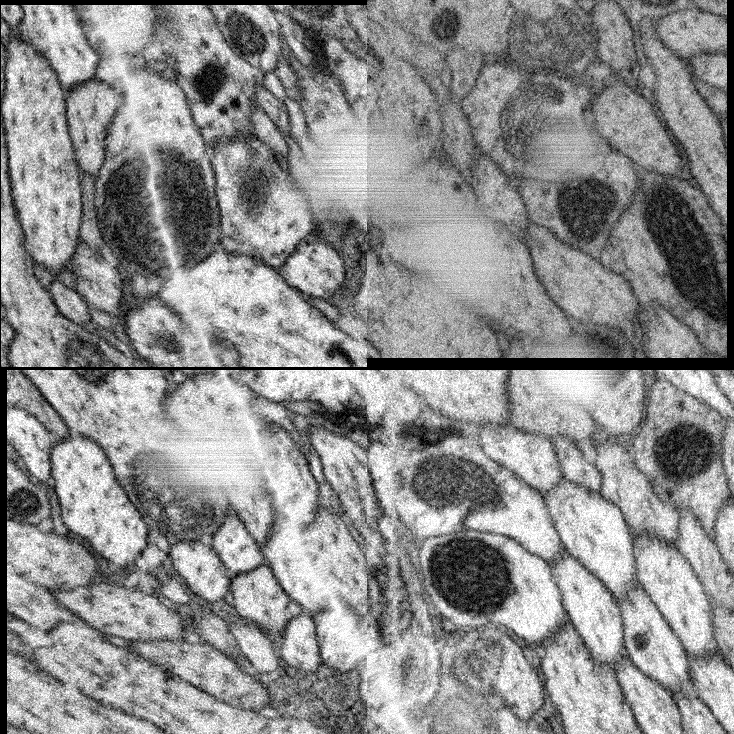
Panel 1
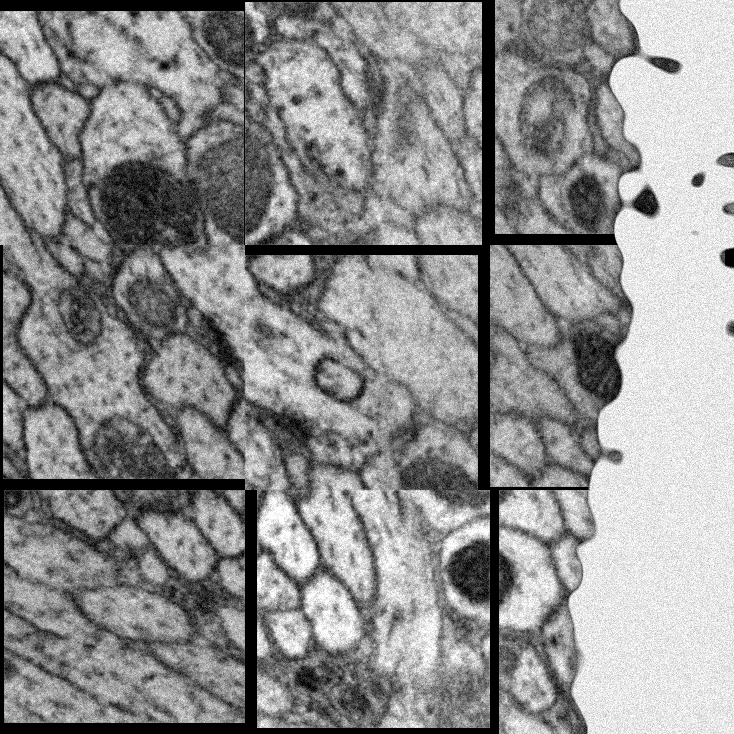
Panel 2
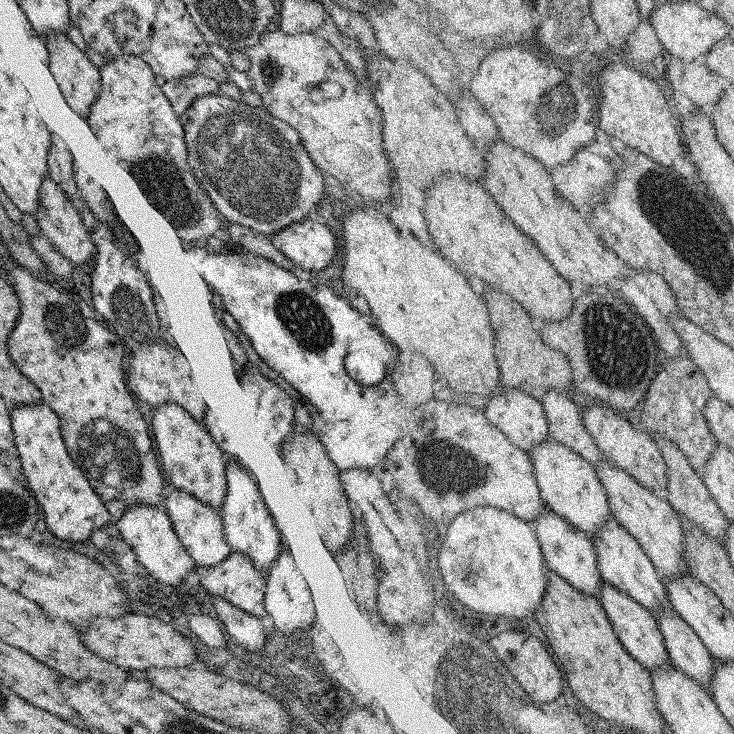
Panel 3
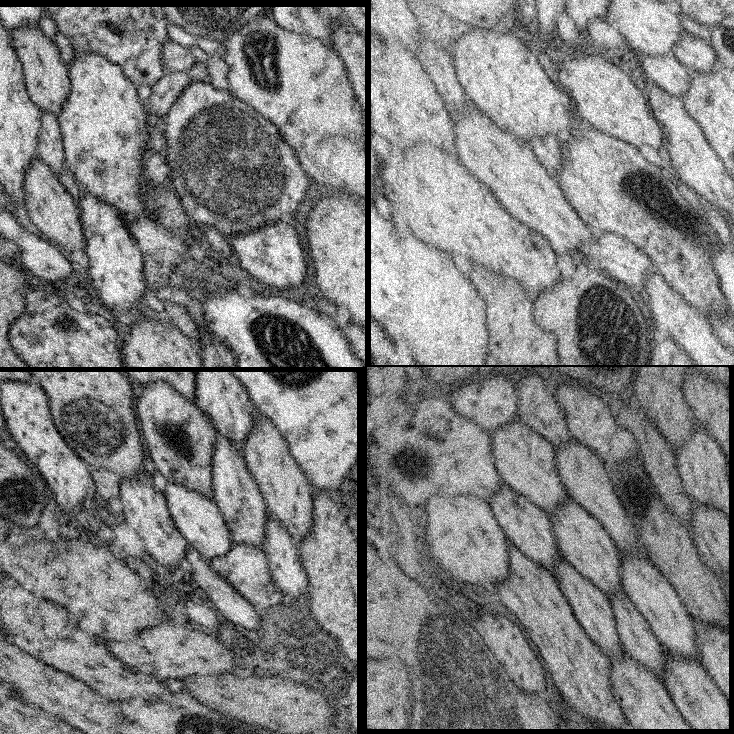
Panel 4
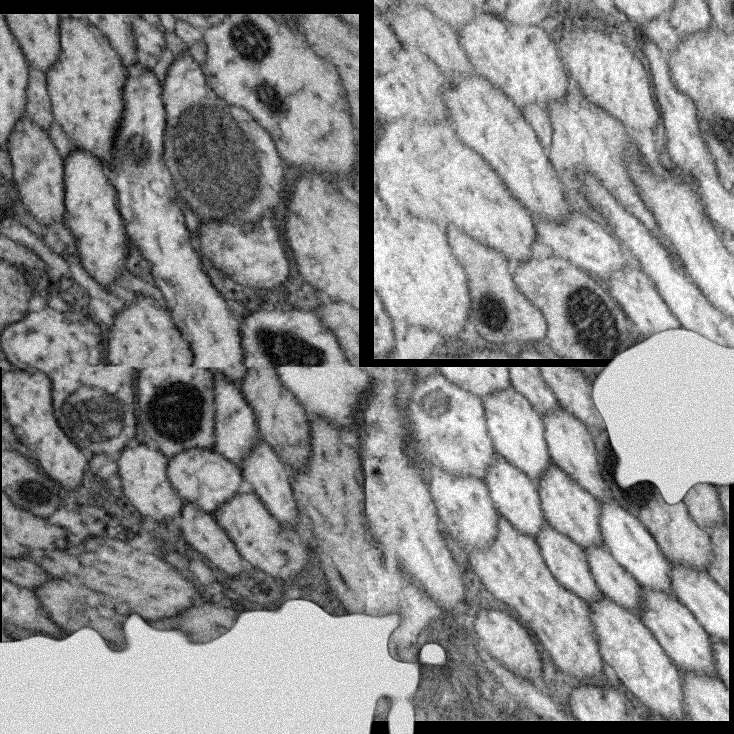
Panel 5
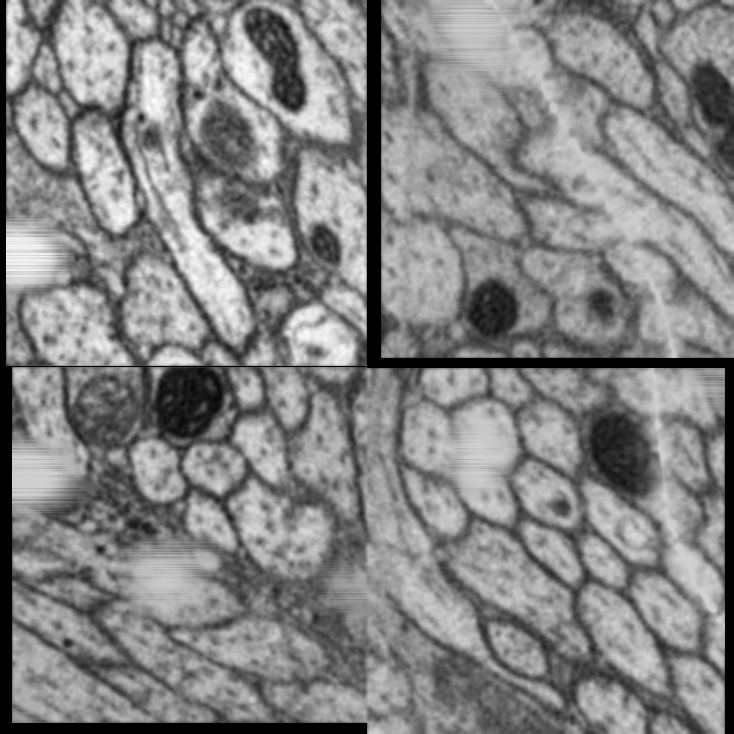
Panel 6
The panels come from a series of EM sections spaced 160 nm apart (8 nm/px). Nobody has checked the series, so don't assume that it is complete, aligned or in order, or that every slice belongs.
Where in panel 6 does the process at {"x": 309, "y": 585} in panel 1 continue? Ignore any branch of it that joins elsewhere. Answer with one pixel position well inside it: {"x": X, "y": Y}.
{"x": 247, "y": 383}

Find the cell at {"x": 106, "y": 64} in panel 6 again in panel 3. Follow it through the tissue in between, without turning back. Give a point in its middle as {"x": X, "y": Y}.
{"x": 138, "y": 151}

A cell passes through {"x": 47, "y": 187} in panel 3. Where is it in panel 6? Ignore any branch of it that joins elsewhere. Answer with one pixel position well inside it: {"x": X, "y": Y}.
{"x": 38, "y": 117}

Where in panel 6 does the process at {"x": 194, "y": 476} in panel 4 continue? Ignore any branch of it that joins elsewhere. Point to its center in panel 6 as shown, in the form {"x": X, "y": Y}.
{"x": 188, "y": 394}

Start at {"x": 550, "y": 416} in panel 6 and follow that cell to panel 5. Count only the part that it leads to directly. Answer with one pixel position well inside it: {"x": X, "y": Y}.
{"x": 572, "y": 443}

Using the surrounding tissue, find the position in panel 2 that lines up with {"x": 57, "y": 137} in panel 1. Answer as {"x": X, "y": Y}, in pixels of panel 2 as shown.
{"x": 43, "y": 154}

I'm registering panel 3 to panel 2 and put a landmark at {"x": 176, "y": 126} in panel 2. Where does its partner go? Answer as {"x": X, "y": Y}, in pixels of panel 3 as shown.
{"x": 188, "y": 113}

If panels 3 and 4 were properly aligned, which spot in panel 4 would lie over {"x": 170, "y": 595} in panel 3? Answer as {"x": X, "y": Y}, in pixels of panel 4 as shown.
{"x": 175, "y": 595}

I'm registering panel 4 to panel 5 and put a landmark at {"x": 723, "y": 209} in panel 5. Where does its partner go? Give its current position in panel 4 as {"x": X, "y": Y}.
{"x": 727, "y": 202}

